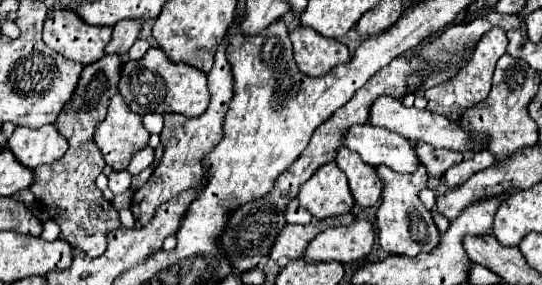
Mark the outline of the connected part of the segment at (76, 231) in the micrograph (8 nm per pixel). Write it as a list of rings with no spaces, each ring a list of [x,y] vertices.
[[[112,53],[84,67],[72,103],[64,107],[64,111],[54,123],[56,129],[68,139],[70,147],[66,155],[58,161],[36,167],[34,185],[30,187],[36,199],[48,207],[52,219],[62,227],[60,239],[68,241],[72,247],[86,251],[90,257],[100,257],[106,251],[106,235],[120,227],[118,211],[112,207],[110,201],[102,197],[100,189],[94,183],[106,165],[98,145],[94,143],[94,129],[106,117],[110,99],[118,93],[122,63],[122,55]]]

